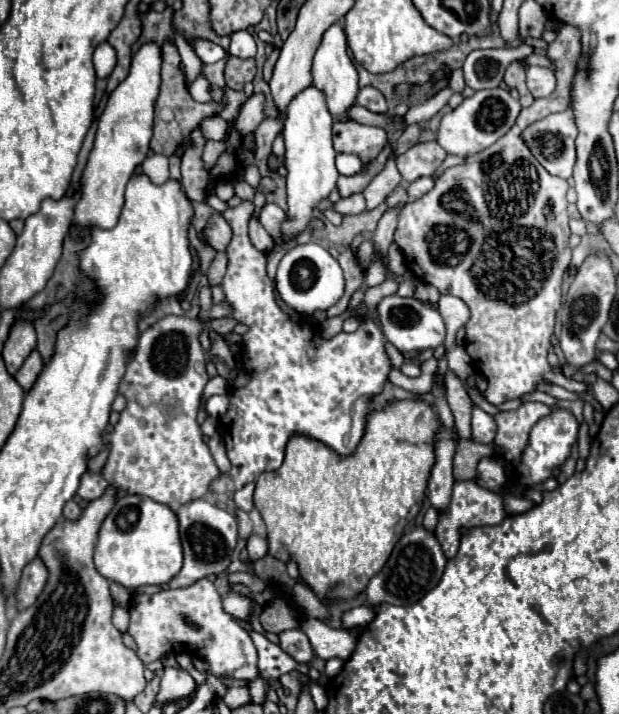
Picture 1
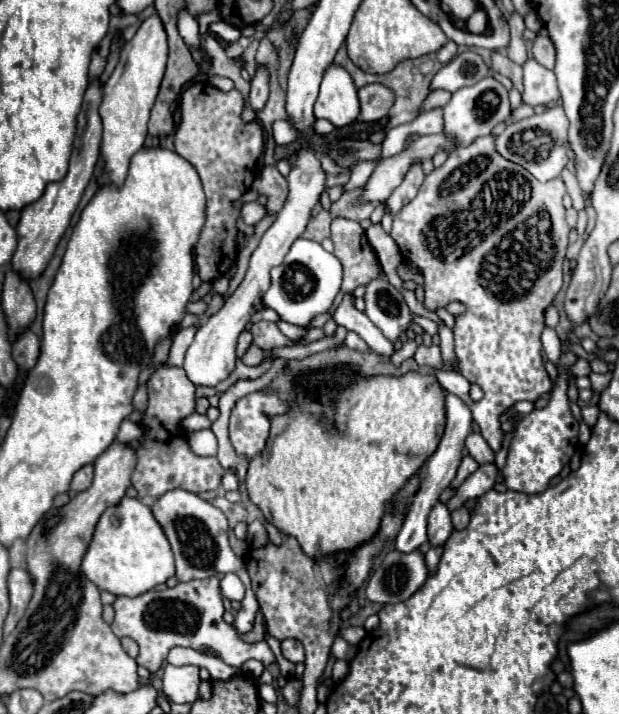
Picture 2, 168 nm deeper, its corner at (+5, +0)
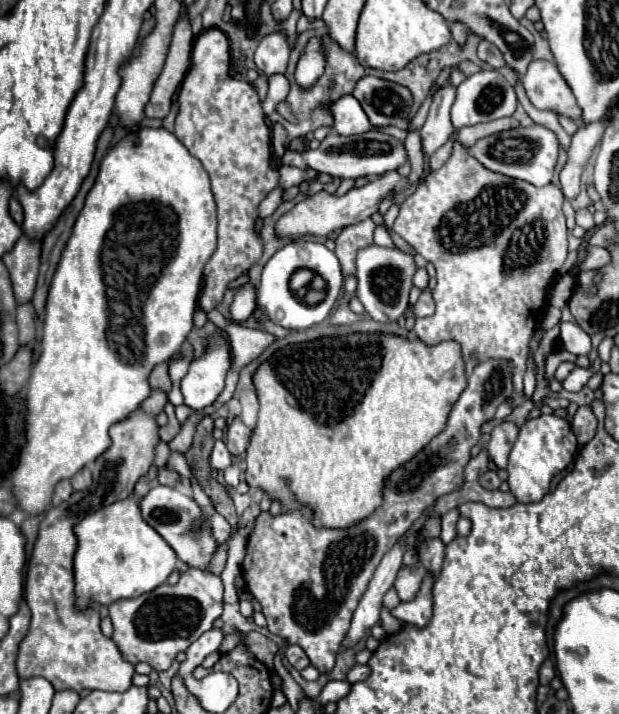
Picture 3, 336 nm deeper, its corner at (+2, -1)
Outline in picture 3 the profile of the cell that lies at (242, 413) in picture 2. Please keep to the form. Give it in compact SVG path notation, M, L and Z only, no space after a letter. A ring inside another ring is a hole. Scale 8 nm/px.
M239 416L233 418L233 422L227 426L227 442L225 442L229 452L243 456L247 450L251 434L253 434L253 430L247 428Z

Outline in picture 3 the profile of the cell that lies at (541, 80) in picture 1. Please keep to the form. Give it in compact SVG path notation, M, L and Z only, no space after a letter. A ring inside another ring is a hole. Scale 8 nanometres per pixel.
M533 60L527 72L521 76L525 92L531 104L539 110L553 110L565 114L571 120L579 120L579 106L575 106L575 96L557 66L547 60Z

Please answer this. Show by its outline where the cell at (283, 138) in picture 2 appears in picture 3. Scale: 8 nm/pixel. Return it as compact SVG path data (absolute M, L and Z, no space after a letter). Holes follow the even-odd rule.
M345 94L329 106L329 112L335 120L335 132L341 136L363 134L371 128L367 114L363 112L359 100L353 94Z

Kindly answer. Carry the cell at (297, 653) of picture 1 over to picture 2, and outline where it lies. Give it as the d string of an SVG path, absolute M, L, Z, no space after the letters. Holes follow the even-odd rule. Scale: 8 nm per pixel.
M286 639L286 641L282 641L282 655L292 663L302 663L304 661L304 647L296 639Z

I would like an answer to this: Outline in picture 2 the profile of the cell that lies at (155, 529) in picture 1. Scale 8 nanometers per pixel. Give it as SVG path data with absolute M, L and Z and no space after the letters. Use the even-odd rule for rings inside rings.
M124 497L100 515L80 569L100 591L138 597L174 575L174 557L150 507L138 499Z

